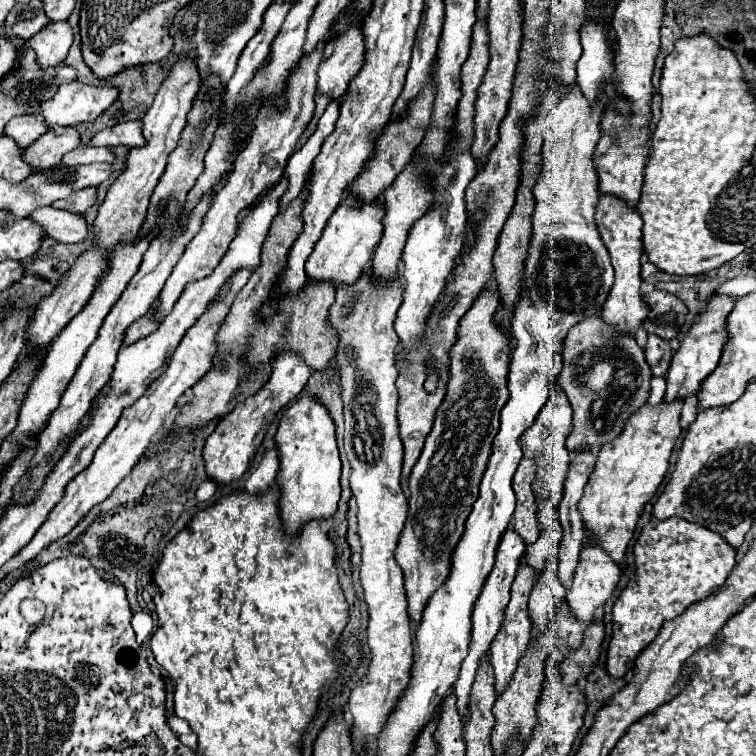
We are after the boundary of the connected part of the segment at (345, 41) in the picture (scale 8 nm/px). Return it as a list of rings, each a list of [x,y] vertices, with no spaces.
[[[351,25],[344,31],[344,35],[340,35],[340,39],[332,39],[326,45],[324,59],[318,69],[316,93],[328,95],[332,99],[338,99],[340,95],[344,95],[344,87],[348,87],[348,79],[352,79],[352,75],[356,75],[356,71],[360,71],[360,63],[364,63],[364,33],[362,33],[362,27]]]

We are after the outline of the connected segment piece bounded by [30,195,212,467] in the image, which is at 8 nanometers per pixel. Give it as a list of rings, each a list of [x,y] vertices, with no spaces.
[[[204,195],[204,201],[192,211],[192,215],[188,215],[188,227],[184,231],[184,235],[180,237],[170,237],[170,239],[156,239],[150,243],[148,251],[144,253],[144,259],[140,263],[140,271],[132,277],[132,283],[128,283],[128,287],[124,289],[124,295],[120,295],[120,299],[116,301],[116,307],[112,307],[112,311],[108,313],[108,319],[104,319],[104,327],[100,327],[100,335],[96,337],[96,343],[92,343],[92,347],[88,347],[88,355],[84,355],[76,375],[72,377],[72,383],[68,383],[68,391],[64,391],[62,399],[60,399],[60,407],[52,413],[52,419],[48,421],[48,427],[40,433],[40,439],[38,439],[38,451],[32,459],[32,465],[38,465],[42,459],[46,459],[52,451],[56,451],[56,447],[60,445],[60,441],[68,435],[72,435],[78,427],[78,423],[82,421],[82,417],[88,413],[88,407],[92,405],[92,399],[96,397],[96,391],[100,391],[100,387],[104,387],[104,383],[108,383],[110,375],[112,375],[112,367],[116,363],[116,355],[118,355],[118,349],[124,341],[124,331],[136,321],[140,319],[148,307],[158,299],[168,275],[172,273],[174,265],[178,263],[180,255],[184,253],[186,249],[186,243],[198,233],[200,229],[200,223],[202,223],[202,217],[206,215],[208,207],[210,207],[210,201],[212,197]]]

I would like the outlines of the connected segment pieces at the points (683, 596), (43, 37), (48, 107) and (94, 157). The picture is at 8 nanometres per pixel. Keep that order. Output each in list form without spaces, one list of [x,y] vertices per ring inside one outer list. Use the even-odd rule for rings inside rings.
[[[670,517],[666,521],[656,521],[656,519],[650,521],[640,531],[640,537],[634,545],[634,565],[636,565],[634,581],[636,583],[626,585],[612,607],[614,629],[612,629],[612,639],[610,639],[608,653],[606,653],[608,675],[614,679],[624,677],[626,671],[634,665],[636,657],[642,653],[642,649],[648,647],[648,643],[652,639],[656,639],[664,621],[680,615],[680,611],[684,611],[684,607],[690,607],[692,603],[696,603],[696,599],[704,599],[704,595],[712,595],[712,591],[716,591],[716,587],[720,587],[720,583],[724,583],[724,579],[730,575],[730,571],[736,563],[734,555],[736,555],[736,551],[718,533],[714,533],[698,523],[690,523],[682,517]]]
[[[66,21],[48,23],[48,27],[44,27],[42,31],[38,31],[32,39],[26,39],[26,41],[24,41],[24,45],[18,49],[16,63],[12,65],[12,69],[10,69],[8,73],[20,69],[20,55],[22,55],[26,49],[32,49],[32,51],[36,53],[36,63],[38,63],[38,67],[56,67],[56,65],[64,63],[64,59],[66,59],[66,55],[68,55],[68,49],[70,49],[70,45],[72,45],[72,39],[74,39],[72,27],[70,27]]]
[[[78,81],[60,85],[56,95],[40,107],[40,115],[48,127],[76,127],[86,121],[94,121],[106,111],[118,97],[114,87],[90,87]]]
[[[82,145],[82,147],[72,149],[68,155],[64,155],[62,165],[76,167],[76,165],[88,165],[88,163],[102,163],[102,161],[106,161],[106,163],[112,163],[114,161],[114,155],[112,155],[110,149]]]

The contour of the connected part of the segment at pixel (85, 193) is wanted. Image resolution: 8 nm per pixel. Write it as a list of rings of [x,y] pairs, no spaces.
[[[86,187],[86,189],[74,191],[68,199],[56,201],[52,207],[64,209],[64,211],[72,211],[72,213],[84,213],[94,201],[96,201],[96,189],[94,187]]]

